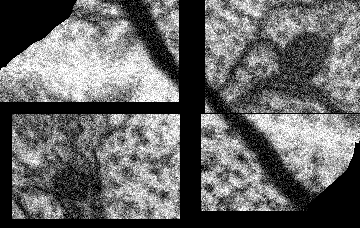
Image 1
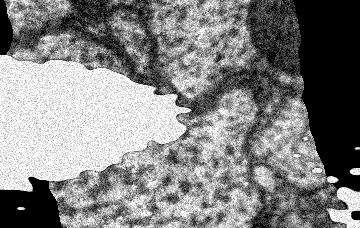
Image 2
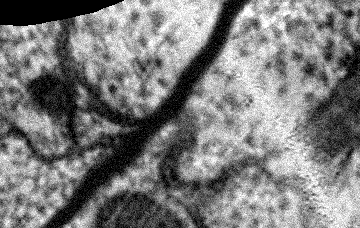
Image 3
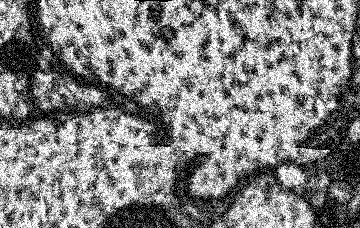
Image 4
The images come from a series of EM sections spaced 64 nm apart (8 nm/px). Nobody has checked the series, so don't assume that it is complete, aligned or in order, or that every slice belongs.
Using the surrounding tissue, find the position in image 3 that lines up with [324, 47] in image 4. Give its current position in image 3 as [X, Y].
[333, 14]

